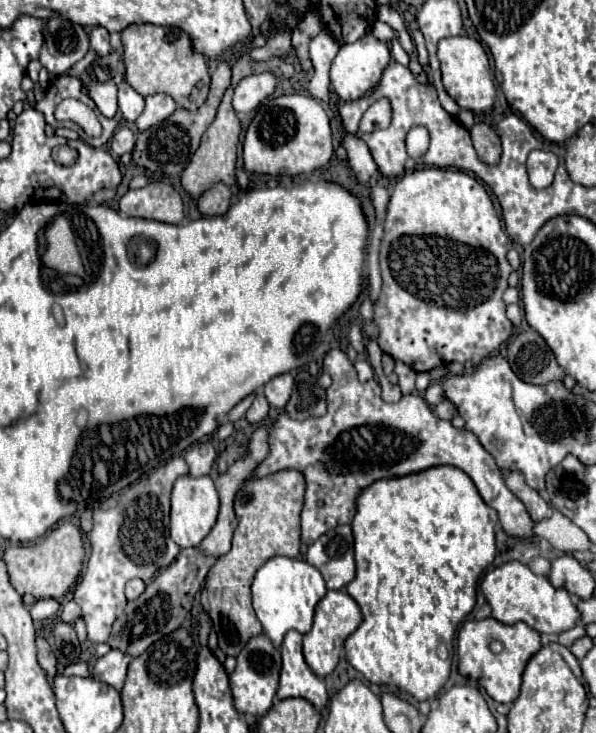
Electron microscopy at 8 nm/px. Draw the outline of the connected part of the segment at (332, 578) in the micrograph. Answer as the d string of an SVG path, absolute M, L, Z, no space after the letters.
M341 525L321 535L309 545L307 561L319 569L327 589L345 589L355 577L351 527Z

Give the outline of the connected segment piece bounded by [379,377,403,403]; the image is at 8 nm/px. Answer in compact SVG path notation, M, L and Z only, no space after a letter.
M381 377L381 387L383 387L383 399L387 401L387 403L395 403L395 401L399 401L401 399L401 389L397 387L397 385L391 385L385 377Z

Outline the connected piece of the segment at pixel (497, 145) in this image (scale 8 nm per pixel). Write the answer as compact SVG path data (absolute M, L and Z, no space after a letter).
M475 123L469 129L469 133L471 133L473 147L475 147L479 159L483 163L495 165L499 161L499 155L501 155L501 141L499 141L495 129L487 123Z

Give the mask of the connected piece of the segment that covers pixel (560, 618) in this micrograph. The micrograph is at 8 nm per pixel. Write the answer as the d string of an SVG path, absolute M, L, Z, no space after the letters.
M509 561L489 571L481 581L481 591L493 609L491 617L505 625L523 621L531 629L549 635L549 633L563 633L575 627L579 621L579 611L573 607L569 593L563 589L555 589L547 577L535 575L527 565L519 561Z

